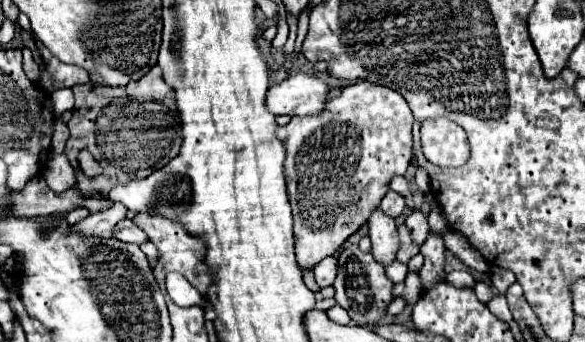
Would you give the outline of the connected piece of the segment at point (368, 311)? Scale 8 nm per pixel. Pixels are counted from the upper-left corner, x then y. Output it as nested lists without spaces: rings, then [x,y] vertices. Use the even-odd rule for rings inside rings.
[[[351,244],[343,250],[343,254],[339,256],[339,276],[333,282],[335,288],[335,302],[345,308],[351,316],[351,320],[361,322],[361,324],[375,324],[381,322],[381,318],[385,316],[385,306],[391,302],[393,294],[393,282],[385,276],[383,264],[379,264],[371,252],[361,252],[361,248],[357,244]],[[341,256],[343,256],[343,264],[341,264]]]

